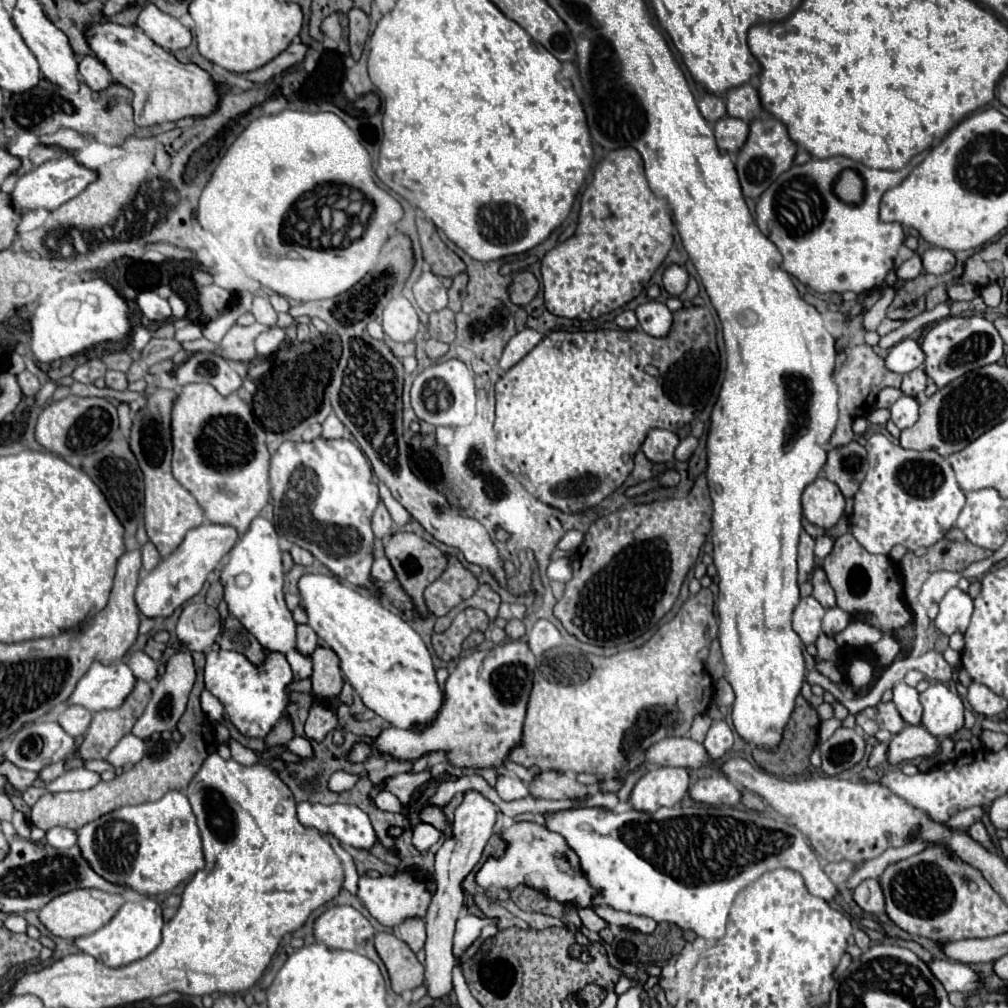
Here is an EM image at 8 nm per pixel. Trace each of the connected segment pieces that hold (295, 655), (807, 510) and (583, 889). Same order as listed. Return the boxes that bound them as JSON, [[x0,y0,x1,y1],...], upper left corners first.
[[220,516,312,680],[802,478,844,530],[476,822,594,906]]

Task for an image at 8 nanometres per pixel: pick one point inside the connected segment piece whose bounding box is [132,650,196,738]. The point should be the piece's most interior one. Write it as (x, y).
(169, 698)

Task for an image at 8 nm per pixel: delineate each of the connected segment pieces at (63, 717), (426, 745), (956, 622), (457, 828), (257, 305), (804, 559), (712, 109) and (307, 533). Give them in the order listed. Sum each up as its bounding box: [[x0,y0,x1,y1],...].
[[58,706,92,738],[350,640,536,768],[934,588,974,636],[424,792,496,1000],[252,296,276,326],[798,532,814,584],[698,94,726,124],[270,440,380,586]]

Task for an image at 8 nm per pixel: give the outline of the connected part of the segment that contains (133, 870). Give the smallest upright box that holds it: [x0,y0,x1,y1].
[76,792,202,896]

